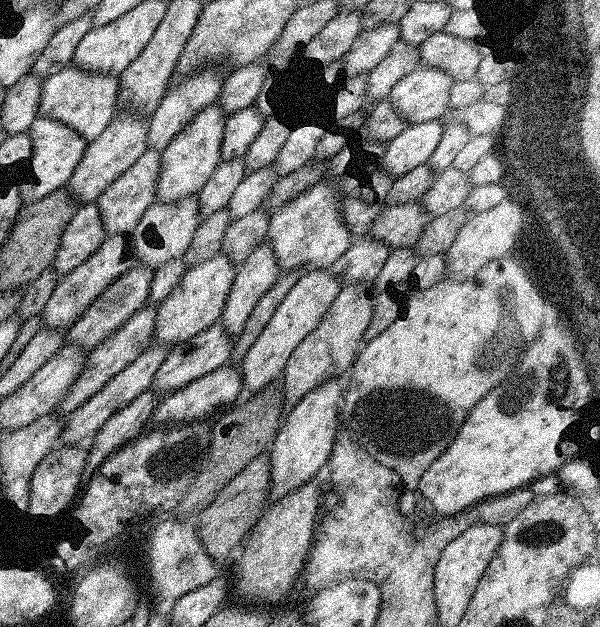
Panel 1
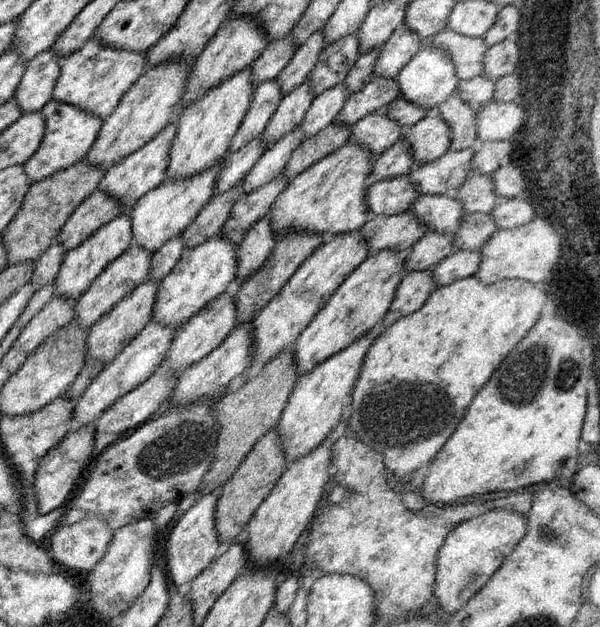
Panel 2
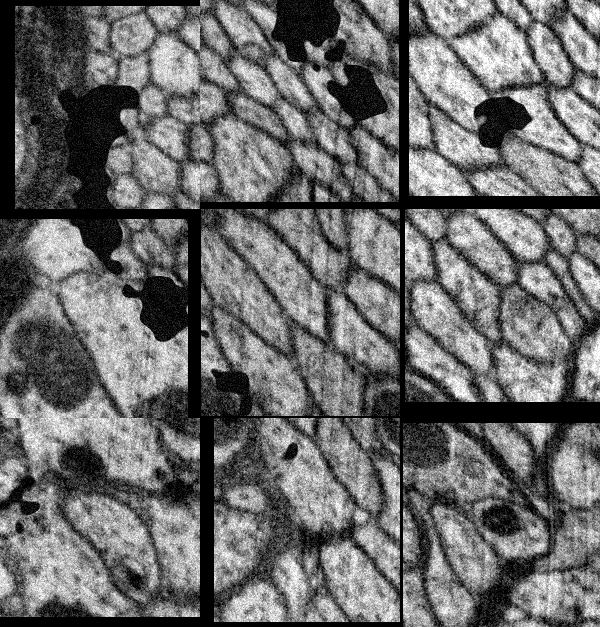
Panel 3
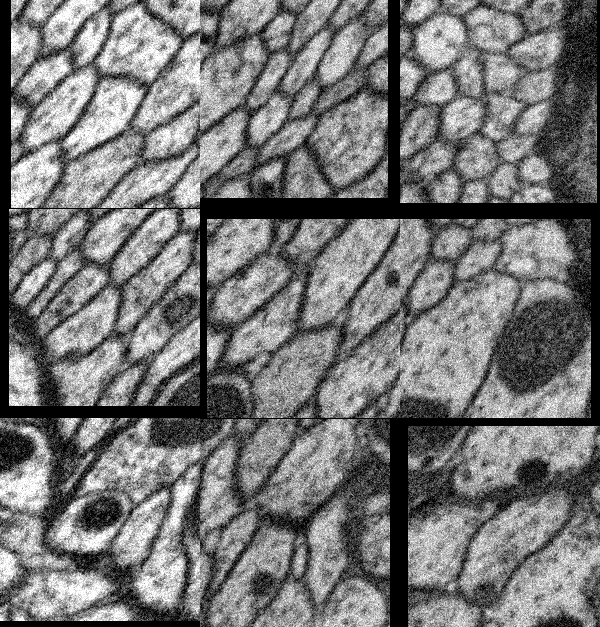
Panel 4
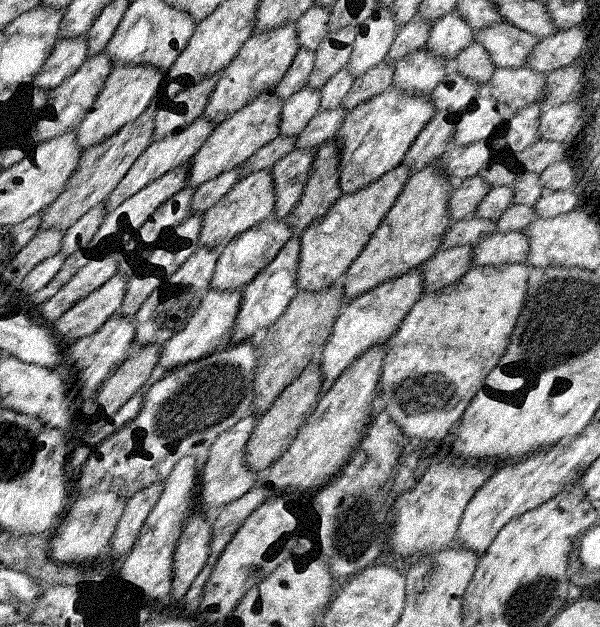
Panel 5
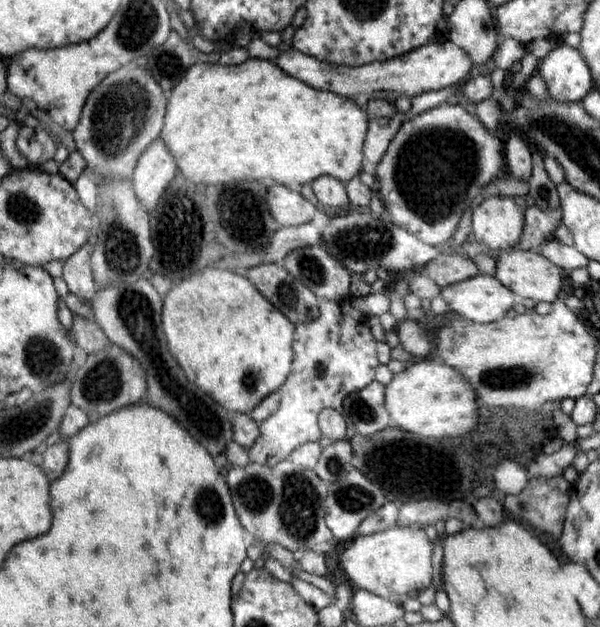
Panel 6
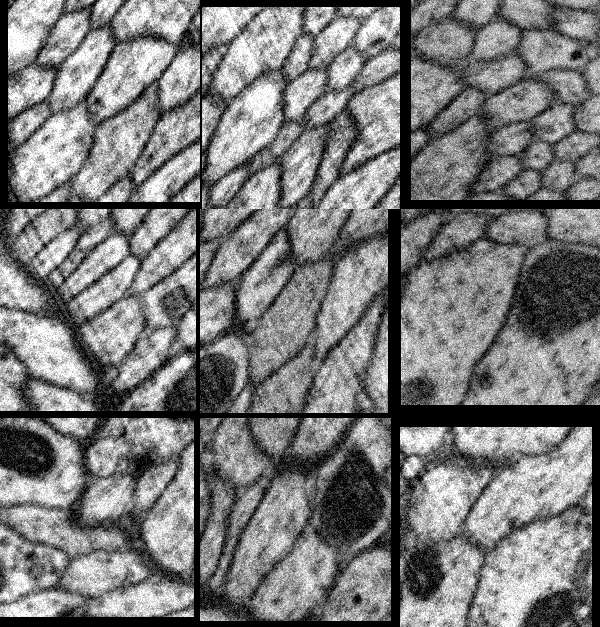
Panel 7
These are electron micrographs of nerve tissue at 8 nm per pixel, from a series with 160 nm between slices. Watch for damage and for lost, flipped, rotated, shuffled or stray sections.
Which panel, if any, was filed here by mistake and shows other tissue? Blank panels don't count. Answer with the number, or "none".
6

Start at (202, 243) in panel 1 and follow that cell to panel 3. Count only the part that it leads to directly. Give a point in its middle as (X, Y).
(363, 188)

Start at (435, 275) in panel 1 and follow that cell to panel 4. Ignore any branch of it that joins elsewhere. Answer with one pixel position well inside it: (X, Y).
(480, 257)

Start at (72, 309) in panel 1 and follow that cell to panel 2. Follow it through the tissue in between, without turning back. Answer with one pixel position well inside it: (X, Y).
(79, 269)

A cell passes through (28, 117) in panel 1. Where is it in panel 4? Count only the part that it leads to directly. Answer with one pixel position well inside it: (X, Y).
(88, 44)

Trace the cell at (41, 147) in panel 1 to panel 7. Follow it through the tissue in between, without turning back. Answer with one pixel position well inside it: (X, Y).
(130, 69)

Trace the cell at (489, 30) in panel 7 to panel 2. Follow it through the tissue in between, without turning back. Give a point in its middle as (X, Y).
(461, 119)

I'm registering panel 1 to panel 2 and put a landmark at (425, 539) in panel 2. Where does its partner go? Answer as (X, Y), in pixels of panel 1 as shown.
(433, 543)

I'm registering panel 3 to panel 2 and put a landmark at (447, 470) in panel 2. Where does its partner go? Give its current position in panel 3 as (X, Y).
(152, 465)

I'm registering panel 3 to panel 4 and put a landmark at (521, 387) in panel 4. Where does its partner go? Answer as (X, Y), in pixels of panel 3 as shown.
(62, 391)

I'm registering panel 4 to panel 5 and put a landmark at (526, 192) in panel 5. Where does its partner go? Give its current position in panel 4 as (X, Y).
(519, 184)

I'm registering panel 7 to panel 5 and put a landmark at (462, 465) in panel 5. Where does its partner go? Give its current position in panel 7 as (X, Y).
(452, 484)

